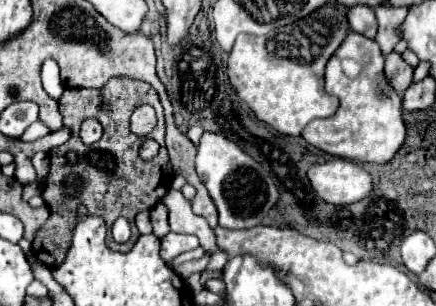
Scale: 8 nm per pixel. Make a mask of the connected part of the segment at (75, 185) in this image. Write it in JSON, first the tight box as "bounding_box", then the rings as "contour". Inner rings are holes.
{"bounding_box":[33,78,173,266],"contour":[[[111,78],[101,90],[87,90],[87,88],[65,88],[61,98],[59,98],[59,112],[63,116],[63,126],[71,130],[71,138],[53,148],[49,152],[51,160],[51,170],[43,182],[43,200],[49,206],[51,214],[47,222],[39,228],[35,240],[33,240],[33,252],[39,262],[45,266],[55,266],[57,262],[63,262],[67,254],[67,246],[71,242],[71,230],[75,228],[75,210],[79,204],[85,202],[91,214],[99,214],[105,218],[107,226],[115,222],[115,218],[123,216],[129,220],[133,228],[133,236],[129,242],[125,242],[121,248],[119,244],[113,242],[113,250],[127,252],[133,242],[139,238],[139,232],[135,228],[135,214],[141,210],[151,210],[163,194],[167,194],[169,184],[173,180],[171,176],[171,164],[165,148],[165,124],[163,124],[163,108],[159,104],[157,92],[147,86],[147,82],[141,80],[131,80],[131,78]],[[109,102],[109,112],[99,112],[99,104]],[[141,104],[151,104],[157,112],[157,126],[151,132],[151,138],[155,138],[161,146],[159,154],[153,160],[141,160],[137,150],[141,146],[141,138],[131,132],[129,128],[129,116],[131,112],[141,106]],[[87,118],[95,118],[103,122],[103,136],[91,146],[85,146],[77,134],[79,126]],[[67,152],[77,154],[77,162],[69,164]]]}

